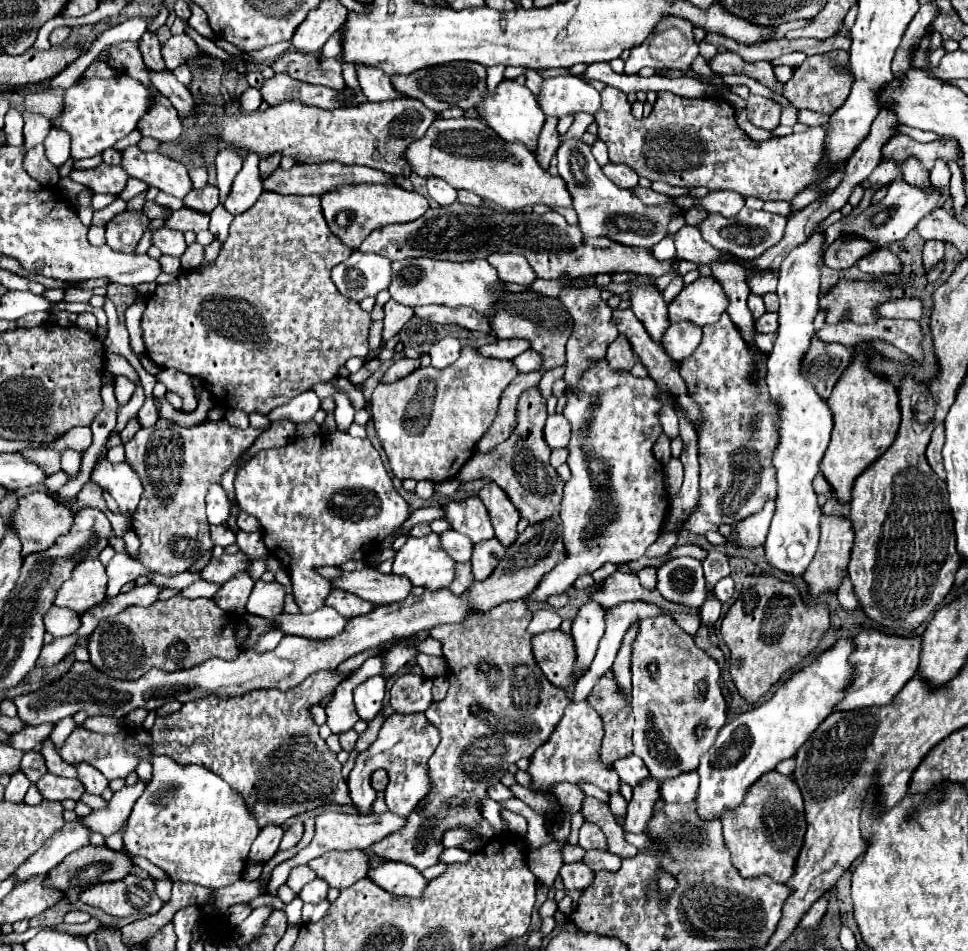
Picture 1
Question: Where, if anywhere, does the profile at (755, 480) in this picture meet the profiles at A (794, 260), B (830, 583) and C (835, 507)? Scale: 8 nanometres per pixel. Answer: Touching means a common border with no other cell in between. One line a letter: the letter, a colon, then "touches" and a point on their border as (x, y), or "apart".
A: touches (778, 427)
B: apart
C: apart

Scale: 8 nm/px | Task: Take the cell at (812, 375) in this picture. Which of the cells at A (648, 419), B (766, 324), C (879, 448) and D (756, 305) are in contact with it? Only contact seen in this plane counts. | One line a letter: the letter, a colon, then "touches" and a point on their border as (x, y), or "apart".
A: apart
B: apart
C: touches (838, 379)
D: apart

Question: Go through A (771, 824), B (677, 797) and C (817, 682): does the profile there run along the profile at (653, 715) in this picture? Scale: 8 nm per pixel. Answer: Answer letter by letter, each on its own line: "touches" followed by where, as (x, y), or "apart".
A: apart
B: touches (678, 775)
C: touches (712, 744)

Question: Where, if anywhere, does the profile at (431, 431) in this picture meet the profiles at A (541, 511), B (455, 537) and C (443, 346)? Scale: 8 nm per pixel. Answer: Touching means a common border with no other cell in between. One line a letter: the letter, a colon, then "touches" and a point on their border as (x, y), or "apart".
A: touches (463, 465)
B: apart
C: touches (450, 363)

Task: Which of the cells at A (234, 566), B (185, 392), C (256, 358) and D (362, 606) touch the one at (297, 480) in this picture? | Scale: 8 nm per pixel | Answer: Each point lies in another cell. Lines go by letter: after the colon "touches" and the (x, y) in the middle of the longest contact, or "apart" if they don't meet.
A: apart
B: apart
C: apart
D: touches (328, 595)

